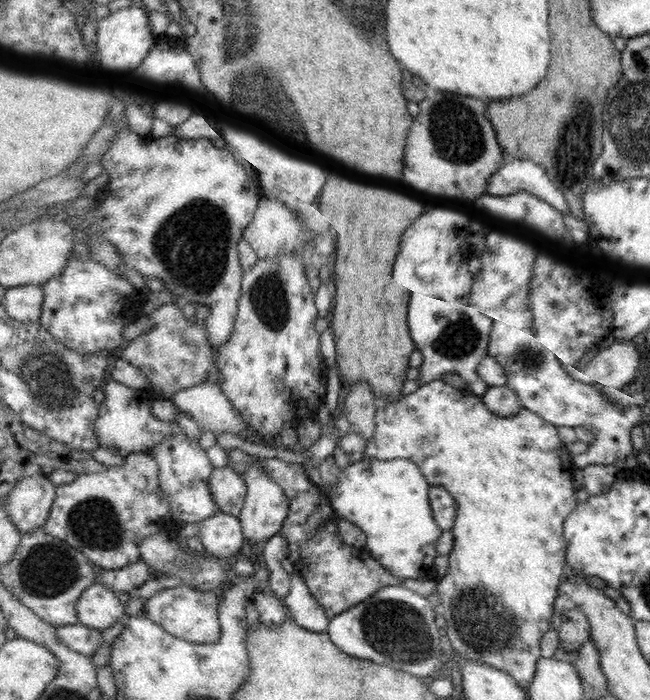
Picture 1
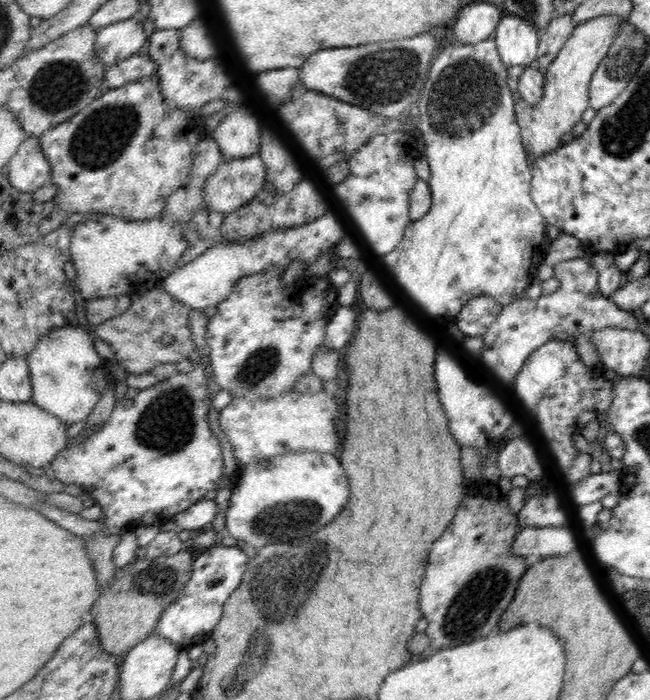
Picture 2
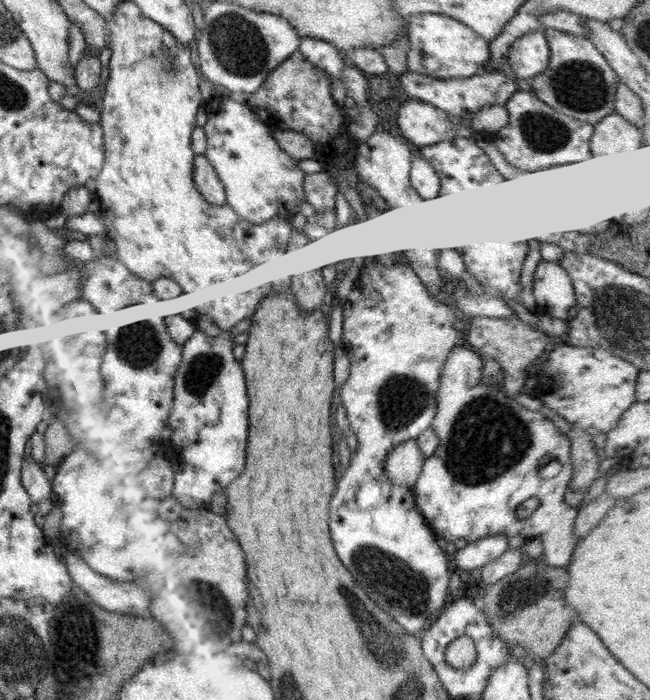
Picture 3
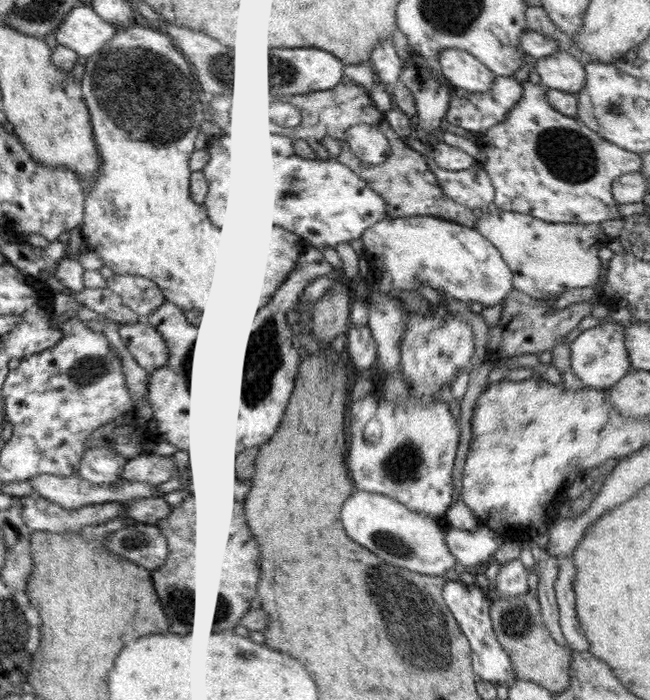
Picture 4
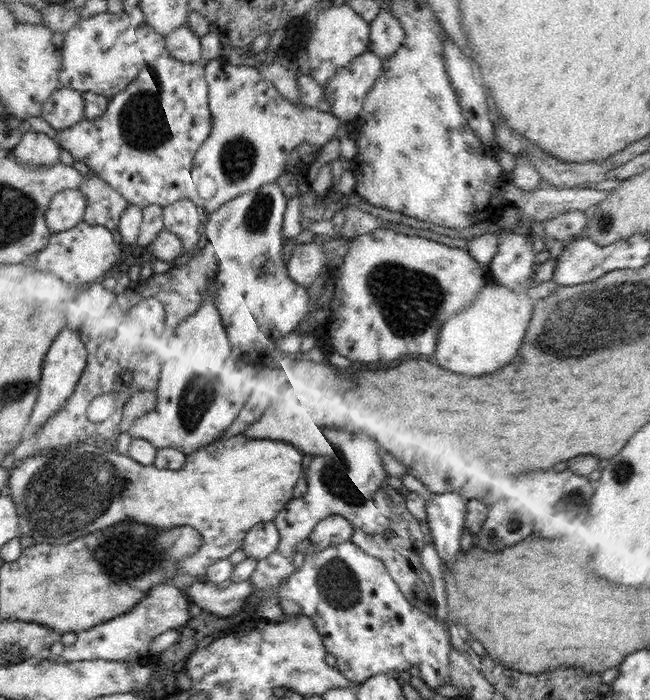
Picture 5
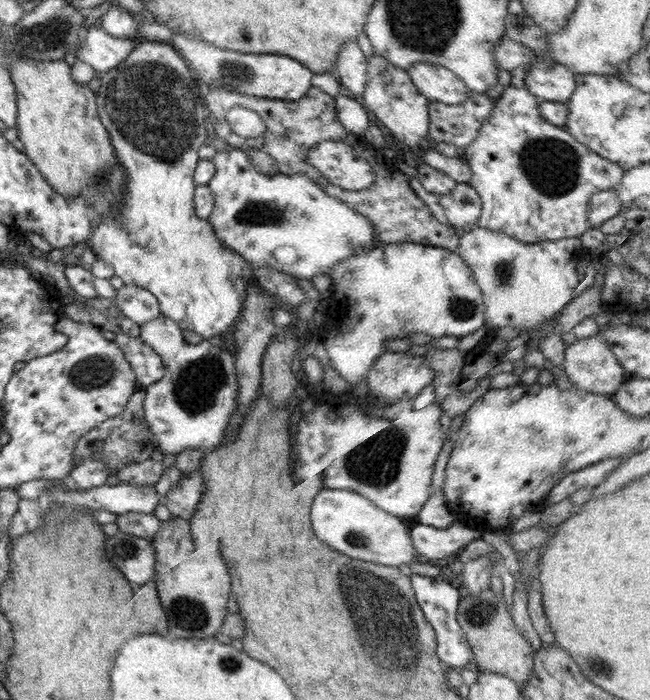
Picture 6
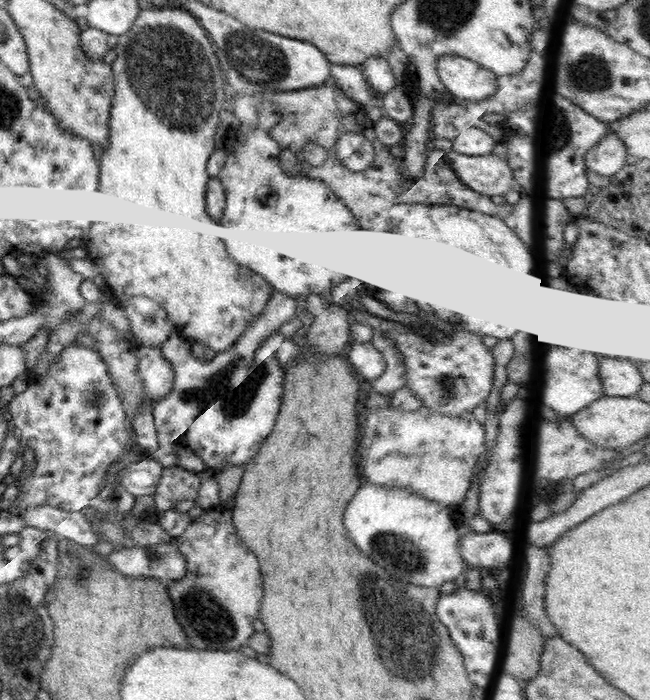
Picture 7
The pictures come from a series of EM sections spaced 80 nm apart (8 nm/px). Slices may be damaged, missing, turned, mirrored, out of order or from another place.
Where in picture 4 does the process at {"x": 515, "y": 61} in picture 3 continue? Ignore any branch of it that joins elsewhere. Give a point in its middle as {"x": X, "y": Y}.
{"x": 560, "y": 72}

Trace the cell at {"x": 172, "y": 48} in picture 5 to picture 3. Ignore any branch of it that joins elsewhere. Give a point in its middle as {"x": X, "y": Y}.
{"x": 615, "y": 140}

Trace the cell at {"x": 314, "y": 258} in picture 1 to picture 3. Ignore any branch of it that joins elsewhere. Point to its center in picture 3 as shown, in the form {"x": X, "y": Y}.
{"x": 402, "y": 466}

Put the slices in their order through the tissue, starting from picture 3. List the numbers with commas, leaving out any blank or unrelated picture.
3, 1, 2, 7, 4, 6, 5

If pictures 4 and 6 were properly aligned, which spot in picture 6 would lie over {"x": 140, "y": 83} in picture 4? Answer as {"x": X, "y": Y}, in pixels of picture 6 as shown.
{"x": 149, "y": 95}

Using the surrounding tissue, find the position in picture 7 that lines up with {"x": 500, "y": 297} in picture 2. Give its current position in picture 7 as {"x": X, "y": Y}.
{"x": 132, "y": 305}

